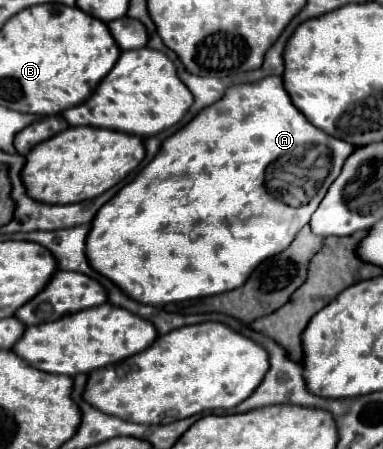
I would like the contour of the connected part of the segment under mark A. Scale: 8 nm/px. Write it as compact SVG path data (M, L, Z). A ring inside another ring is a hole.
M278 75L264 77L256 83L240 83L232 85L226 89L224 97L208 107L204 107L188 125L178 129L174 135L170 135L158 155L136 175L134 181L124 185L120 193L110 199L100 211L98 217L92 221L92 229L86 239L86 255L90 265L106 275L110 281L114 281L126 295L140 303L152 303L152 305L166 305L174 301L186 301L186 299L198 299L198 297L208 297L208 295L218 295L224 291L232 291L250 277L250 273L268 257L274 257L282 253L296 237L296 233L310 221L312 213L324 199L330 183L340 175L344 161L348 155L354 151L354 145L340 141L318 127L314 127L294 105L290 95L284 89L284 81Z

